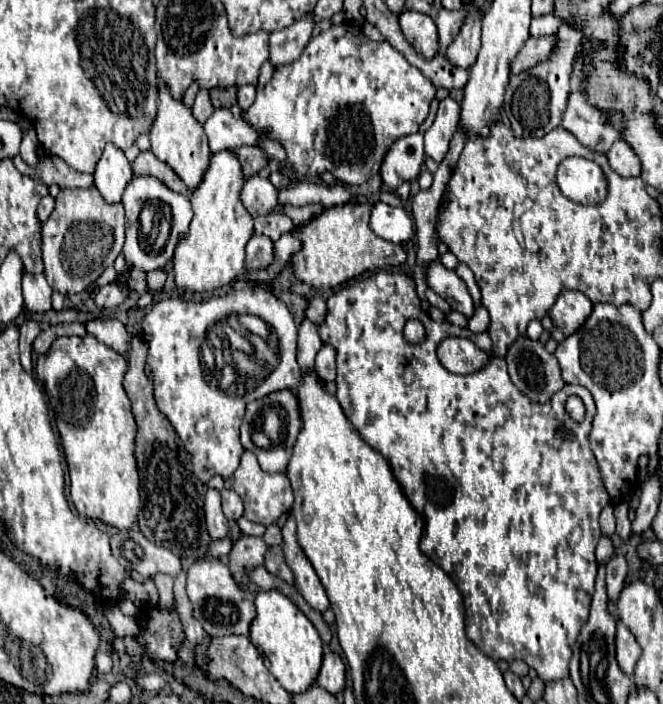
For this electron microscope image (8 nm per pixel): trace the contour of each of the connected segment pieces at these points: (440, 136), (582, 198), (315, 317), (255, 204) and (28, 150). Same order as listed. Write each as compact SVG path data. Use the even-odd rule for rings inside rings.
M453 98L439 102L433 126L425 132L425 154L441 164L449 152L449 142L459 124L459 104Z
M567 166L559 168L557 184L561 192L579 204L597 204L605 200L607 194L607 180L605 176L579 176L575 172L565 174Z
M311 296L309 298L309 308L305 310L305 316L309 320L313 320L315 324L323 322L323 318L327 316L327 302L323 296Z
M251 176L245 180L239 198L247 212L257 218L277 206L277 188L265 176Z
M24 132L24 136L20 145L20 156L30 166L36 166L39 162L37 158L37 148L40 142L36 132Z

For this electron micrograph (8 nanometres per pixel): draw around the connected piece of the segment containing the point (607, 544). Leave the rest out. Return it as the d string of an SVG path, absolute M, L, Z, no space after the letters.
M601 536L599 544L597 544L597 562L605 564L609 558L613 556L613 544L609 536Z

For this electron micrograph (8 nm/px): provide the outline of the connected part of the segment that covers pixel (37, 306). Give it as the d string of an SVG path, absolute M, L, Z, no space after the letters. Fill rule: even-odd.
M27 272L23 276L23 298L25 308L31 312L47 312L51 310L51 286L47 284L43 274Z

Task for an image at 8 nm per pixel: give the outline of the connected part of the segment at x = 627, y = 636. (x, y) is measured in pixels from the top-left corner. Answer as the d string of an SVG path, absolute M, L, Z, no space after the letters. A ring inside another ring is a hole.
M617 622L617 662L619 668L631 678L635 664L639 660L639 642L635 642L635 636L627 630L627 626L623 626L623 622Z

